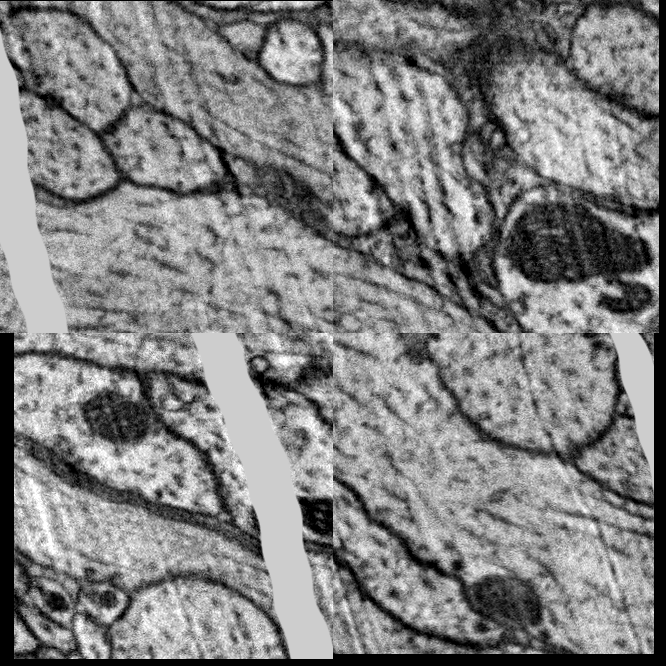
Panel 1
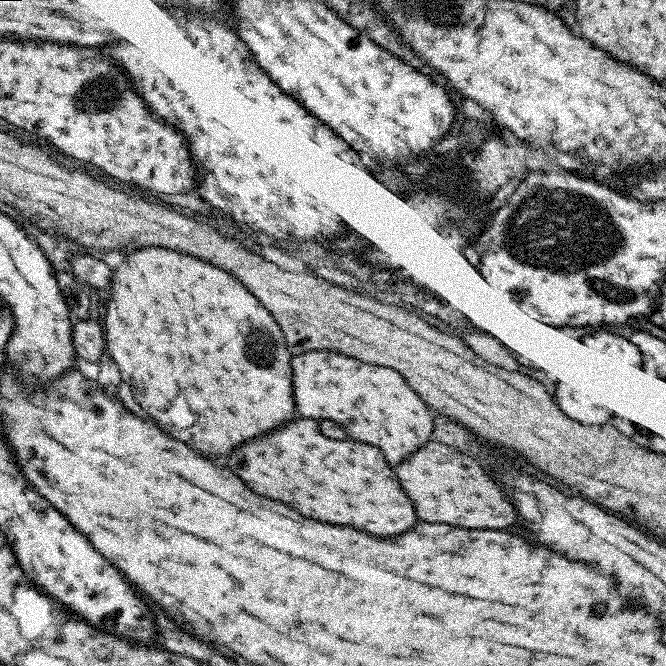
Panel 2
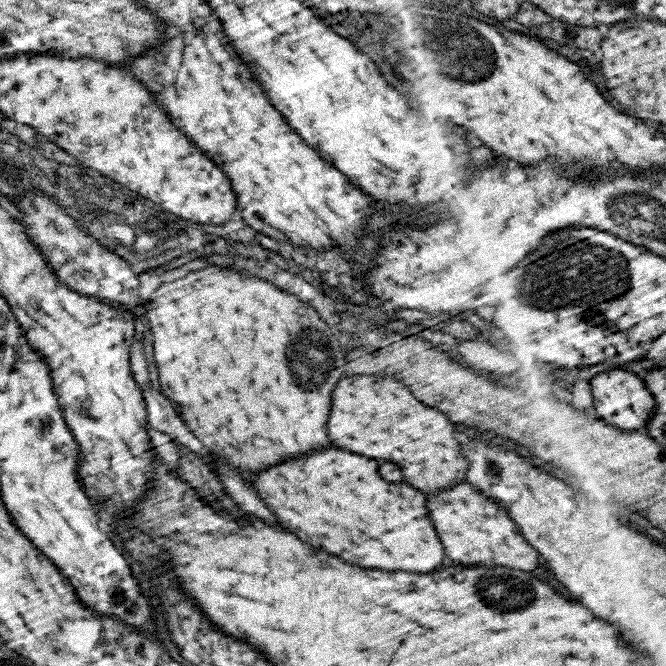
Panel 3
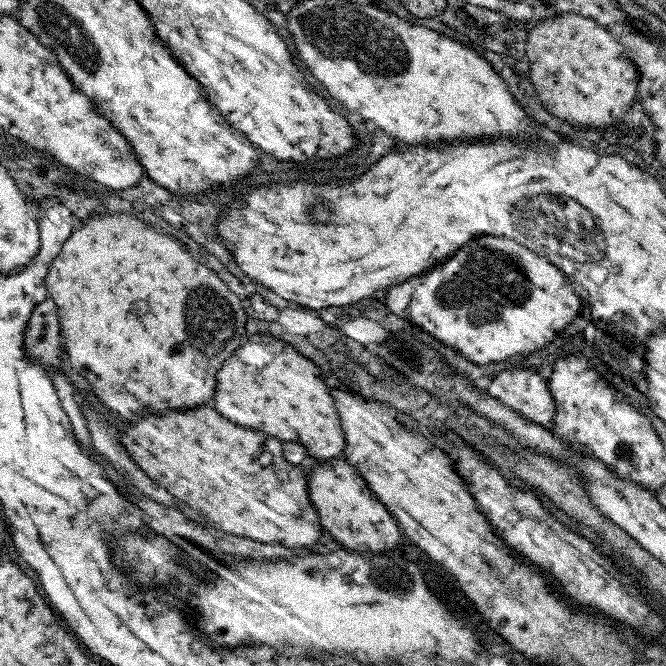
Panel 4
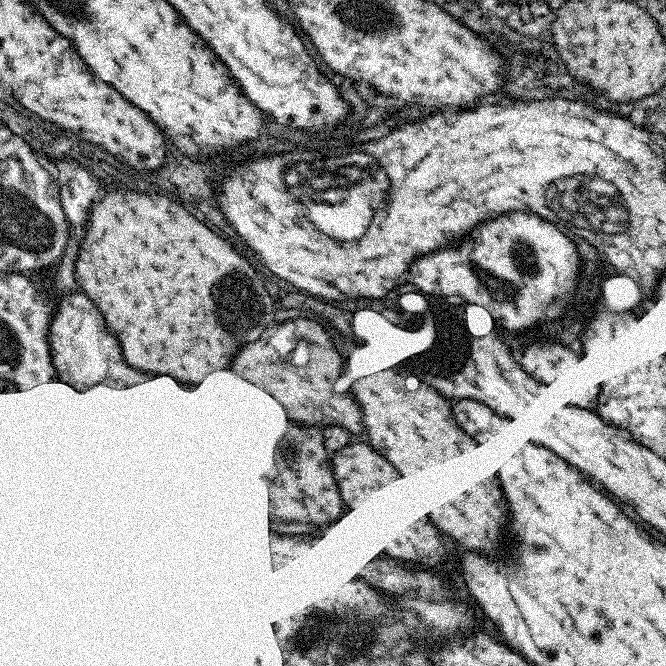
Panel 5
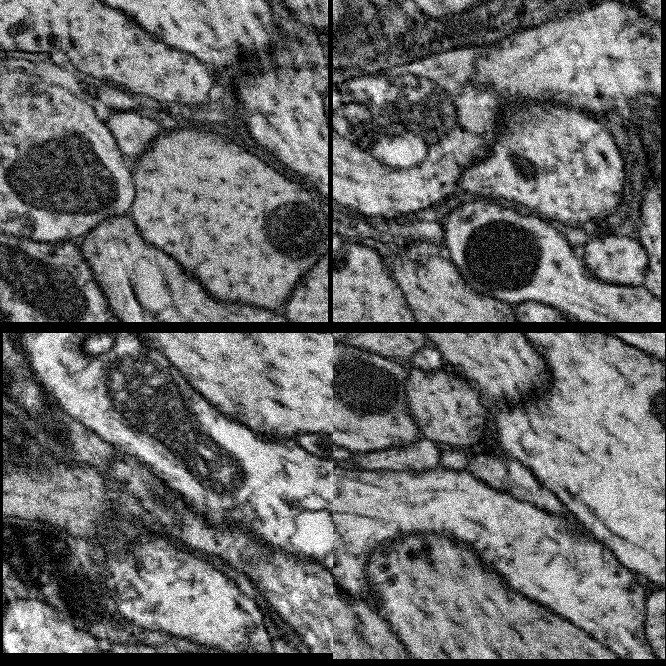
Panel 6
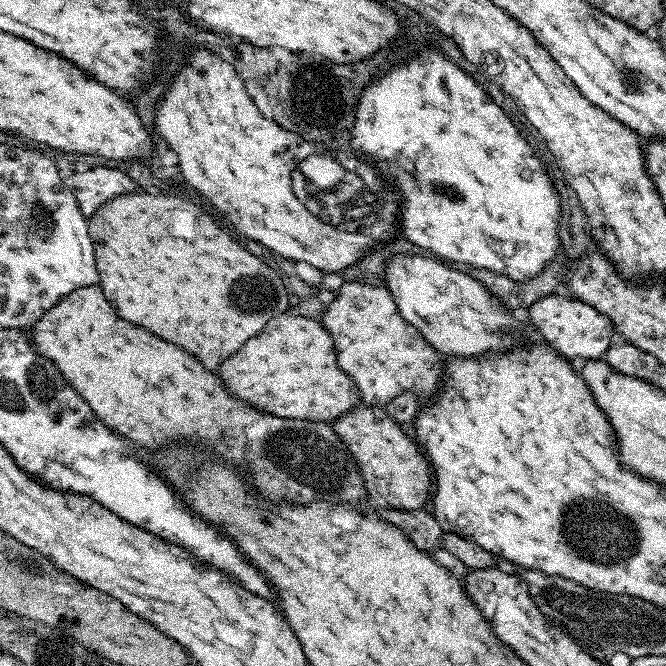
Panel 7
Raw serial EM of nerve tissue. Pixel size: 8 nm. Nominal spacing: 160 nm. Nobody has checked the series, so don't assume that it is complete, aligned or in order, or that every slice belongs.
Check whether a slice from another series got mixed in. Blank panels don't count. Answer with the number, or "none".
none

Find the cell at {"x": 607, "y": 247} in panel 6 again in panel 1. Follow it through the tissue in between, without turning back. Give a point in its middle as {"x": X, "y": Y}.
{"x": 291, "y": 55}

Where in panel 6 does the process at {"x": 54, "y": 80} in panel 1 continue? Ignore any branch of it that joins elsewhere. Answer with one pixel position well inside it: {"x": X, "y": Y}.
{"x": 351, "y": 295}

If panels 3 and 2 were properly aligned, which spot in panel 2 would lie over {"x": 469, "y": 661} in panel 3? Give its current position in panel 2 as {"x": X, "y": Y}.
{"x": 428, "y": 617}

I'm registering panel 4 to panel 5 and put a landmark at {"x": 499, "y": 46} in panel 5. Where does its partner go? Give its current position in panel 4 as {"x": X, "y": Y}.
{"x": 474, "y": 63}

